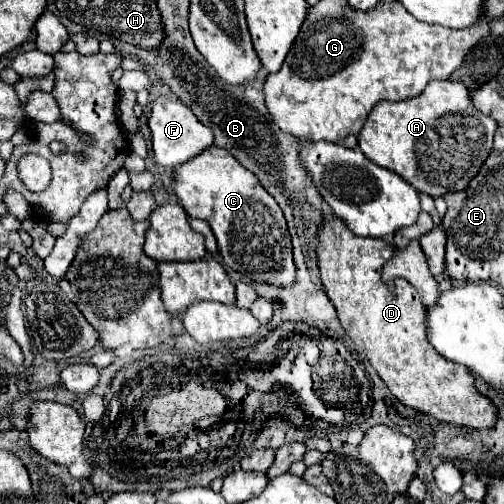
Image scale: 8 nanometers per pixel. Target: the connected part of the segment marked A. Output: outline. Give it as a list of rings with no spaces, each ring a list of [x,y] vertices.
[[[430,81],[426,89],[406,101],[380,101],[372,113],[368,115],[360,135],[358,147],[360,151],[374,161],[376,165],[398,173],[406,183],[420,193],[428,193],[432,199],[446,195],[448,191],[464,191],[470,179],[476,177],[482,163],[492,151],[492,137],[496,131],[496,121],[478,113],[472,107],[468,91],[458,81]]]

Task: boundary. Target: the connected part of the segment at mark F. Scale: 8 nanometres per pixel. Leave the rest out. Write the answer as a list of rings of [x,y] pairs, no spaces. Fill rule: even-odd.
[[[156,97],[150,107],[152,107],[152,111],[150,111],[148,127],[152,133],[154,157],[160,165],[178,167],[214,143],[212,131],[206,125],[202,125],[198,121],[198,117],[182,101],[170,99],[170,97]]]

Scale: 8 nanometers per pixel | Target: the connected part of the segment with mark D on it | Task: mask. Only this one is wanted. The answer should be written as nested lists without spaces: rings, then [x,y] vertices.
[[[332,217],[328,223],[324,221],[318,231],[318,267],[322,275],[324,289],[336,307],[338,321],[348,333],[348,337],[366,353],[370,365],[376,369],[380,379],[386,383],[390,393],[406,407],[412,407],[416,411],[422,411],[424,415],[430,415],[442,423],[470,427],[470,429],[490,429],[498,421],[498,407],[490,403],[478,389],[476,389],[476,377],[466,371],[466,367],[446,361],[438,351],[428,343],[426,331],[424,331],[424,313],[426,307],[420,301],[418,291],[404,281],[394,279],[394,293],[384,285],[382,281],[382,265],[392,257],[394,247],[386,243],[384,239],[372,239],[372,237],[358,237],[354,235],[338,217]]]

